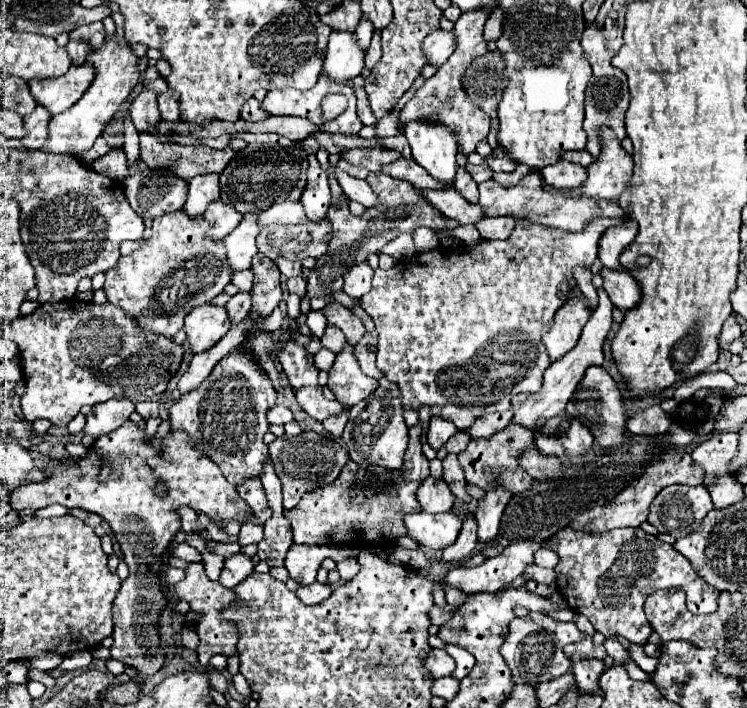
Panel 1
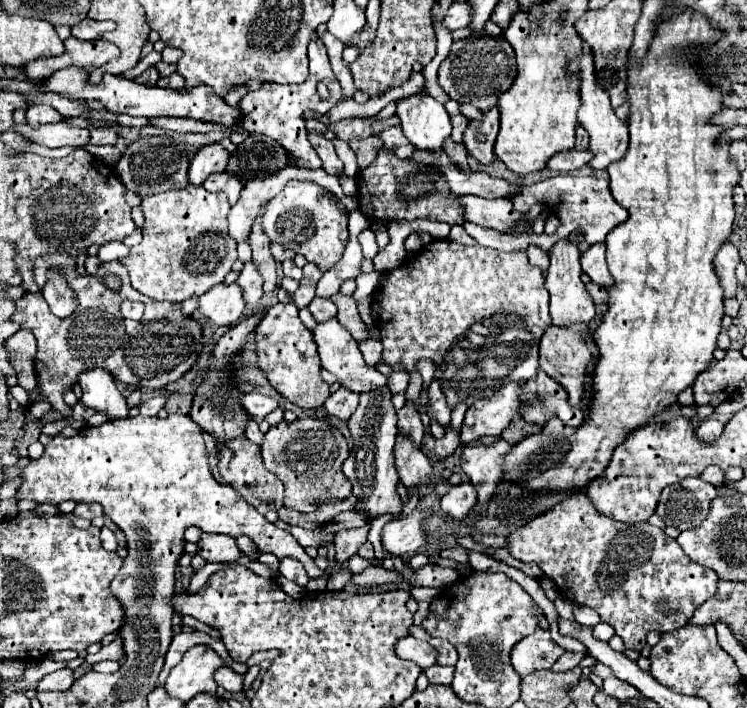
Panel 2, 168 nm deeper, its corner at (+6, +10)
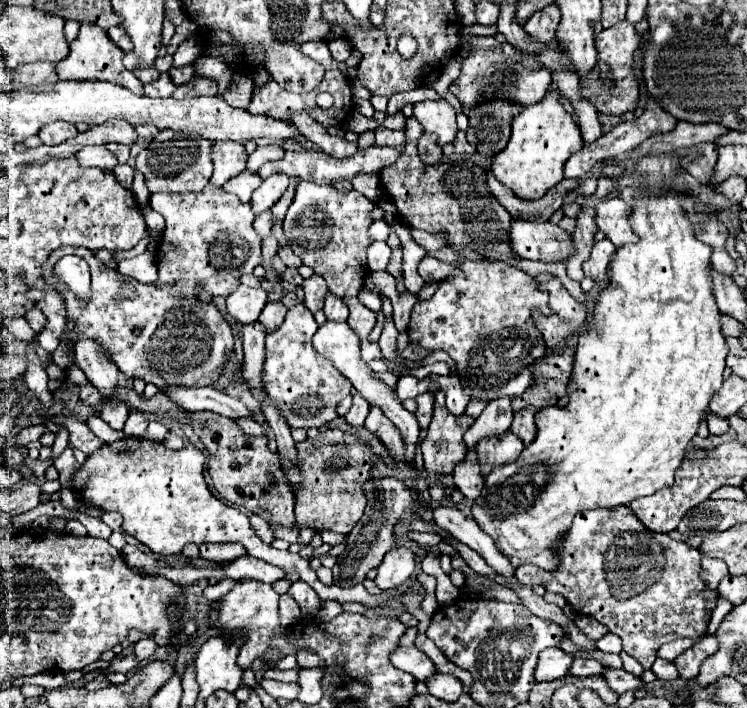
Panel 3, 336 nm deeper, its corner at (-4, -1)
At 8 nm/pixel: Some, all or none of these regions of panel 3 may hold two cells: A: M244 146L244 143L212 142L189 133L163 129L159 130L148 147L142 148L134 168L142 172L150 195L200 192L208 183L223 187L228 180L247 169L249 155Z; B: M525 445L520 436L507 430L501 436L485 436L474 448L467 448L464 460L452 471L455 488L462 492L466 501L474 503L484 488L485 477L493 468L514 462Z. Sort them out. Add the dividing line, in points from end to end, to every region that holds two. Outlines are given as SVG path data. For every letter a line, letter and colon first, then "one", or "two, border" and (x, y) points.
A: two, border (212, 142), (209, 153), (212, 163), (210, 182)
B: two, border (475, 447), (482, 473), (485, 476)

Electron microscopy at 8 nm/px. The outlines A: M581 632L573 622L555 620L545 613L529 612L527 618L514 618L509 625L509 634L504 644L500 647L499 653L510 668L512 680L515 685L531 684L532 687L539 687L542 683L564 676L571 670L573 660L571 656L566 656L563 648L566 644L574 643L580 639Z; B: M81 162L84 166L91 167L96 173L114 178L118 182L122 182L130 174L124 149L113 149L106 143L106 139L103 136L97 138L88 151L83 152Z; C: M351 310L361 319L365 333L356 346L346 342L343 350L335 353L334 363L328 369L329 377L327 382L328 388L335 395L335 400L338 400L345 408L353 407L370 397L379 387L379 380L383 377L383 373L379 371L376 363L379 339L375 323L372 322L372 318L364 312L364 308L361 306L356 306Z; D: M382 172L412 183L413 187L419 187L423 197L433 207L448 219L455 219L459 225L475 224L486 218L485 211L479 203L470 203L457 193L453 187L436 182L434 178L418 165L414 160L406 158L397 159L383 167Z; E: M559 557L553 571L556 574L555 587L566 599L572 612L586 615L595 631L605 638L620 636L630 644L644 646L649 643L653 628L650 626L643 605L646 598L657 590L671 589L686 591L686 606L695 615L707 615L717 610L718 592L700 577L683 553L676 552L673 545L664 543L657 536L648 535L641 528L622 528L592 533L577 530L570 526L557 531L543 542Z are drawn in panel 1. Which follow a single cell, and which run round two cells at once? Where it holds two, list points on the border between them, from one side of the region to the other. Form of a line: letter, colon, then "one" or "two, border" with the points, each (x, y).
A: one
B: two, border (112, 149), (100, 156), (88, 165)
C: two, border (354, 346), (355, 358), (361, 370), (367, 376), (378, 380)
D: two, border (450, 187), (446, 189), (428, 188), (421, 190)
E: one

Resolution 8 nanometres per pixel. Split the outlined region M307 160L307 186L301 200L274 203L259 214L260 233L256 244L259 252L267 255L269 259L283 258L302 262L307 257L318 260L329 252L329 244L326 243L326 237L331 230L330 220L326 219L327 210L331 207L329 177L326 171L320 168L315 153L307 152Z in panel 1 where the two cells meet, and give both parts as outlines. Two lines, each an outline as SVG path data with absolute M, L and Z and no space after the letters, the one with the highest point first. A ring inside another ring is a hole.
M307 152L307 160L307 186L301 195L301 202L308 220L320 222L326 219L327 210L331 207L329 177L320 168L315 153Z
M286 200L272 204L269 209L259 214L258 222L260 233L256 238L256 244L259 252L267 255L269 259L283 258L288 261L302 262L307 257L318 260L329 252L326 237L331 230L330 220L325 219L320 222L308 220L301 200Z

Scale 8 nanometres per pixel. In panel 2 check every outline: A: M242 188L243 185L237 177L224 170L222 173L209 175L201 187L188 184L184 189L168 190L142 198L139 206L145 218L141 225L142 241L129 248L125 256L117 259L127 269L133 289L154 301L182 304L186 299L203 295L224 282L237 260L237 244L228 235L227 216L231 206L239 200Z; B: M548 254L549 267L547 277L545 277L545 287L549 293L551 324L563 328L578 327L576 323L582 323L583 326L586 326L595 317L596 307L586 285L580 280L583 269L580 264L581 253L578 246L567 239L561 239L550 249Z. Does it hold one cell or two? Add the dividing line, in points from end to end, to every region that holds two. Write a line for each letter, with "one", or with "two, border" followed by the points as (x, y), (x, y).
A: two, border (203, 185), (212, 192), (223, 192), (231, 205)
B: one

